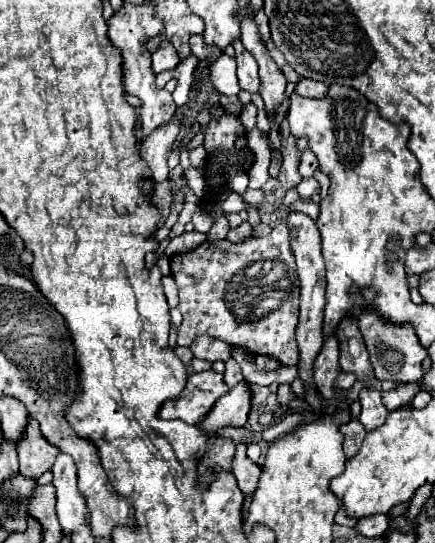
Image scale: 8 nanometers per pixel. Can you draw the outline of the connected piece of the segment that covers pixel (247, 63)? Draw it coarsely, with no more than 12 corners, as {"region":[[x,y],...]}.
{"region":[[236,40],[238,84],[258,94],[258,64],[254,56]]}

